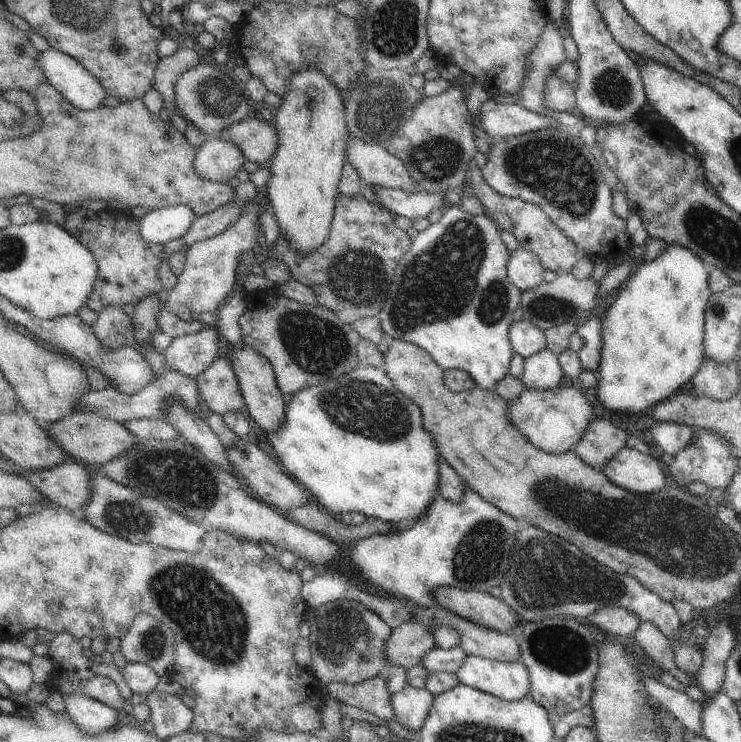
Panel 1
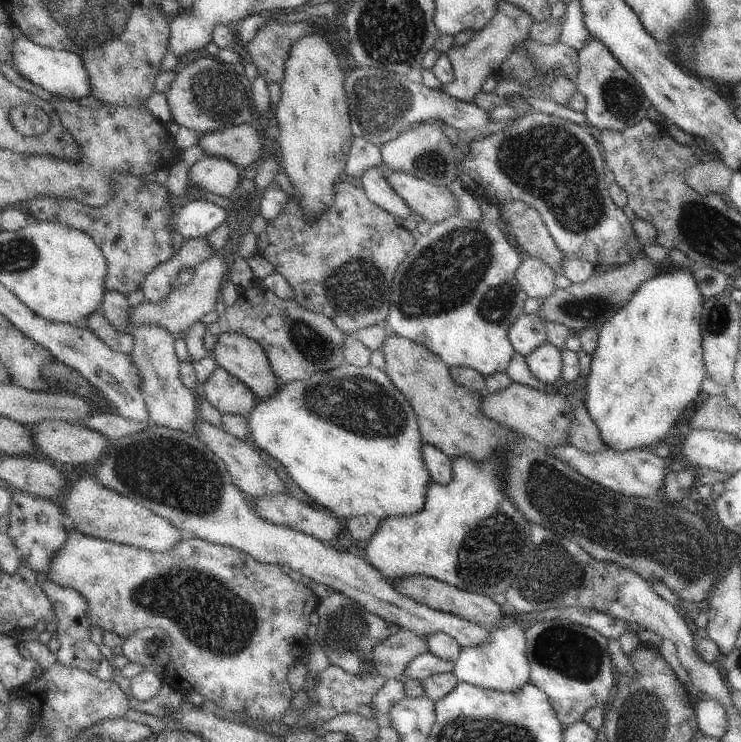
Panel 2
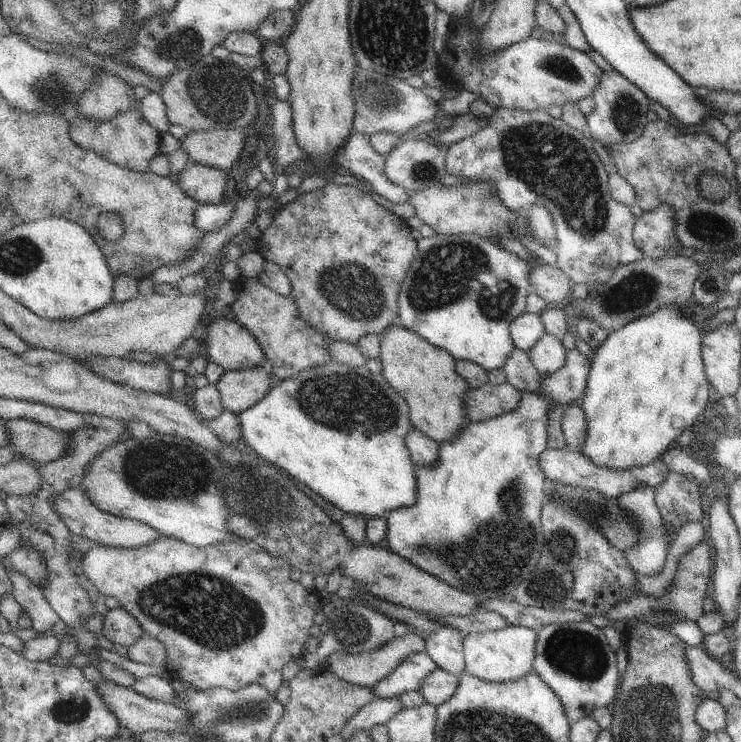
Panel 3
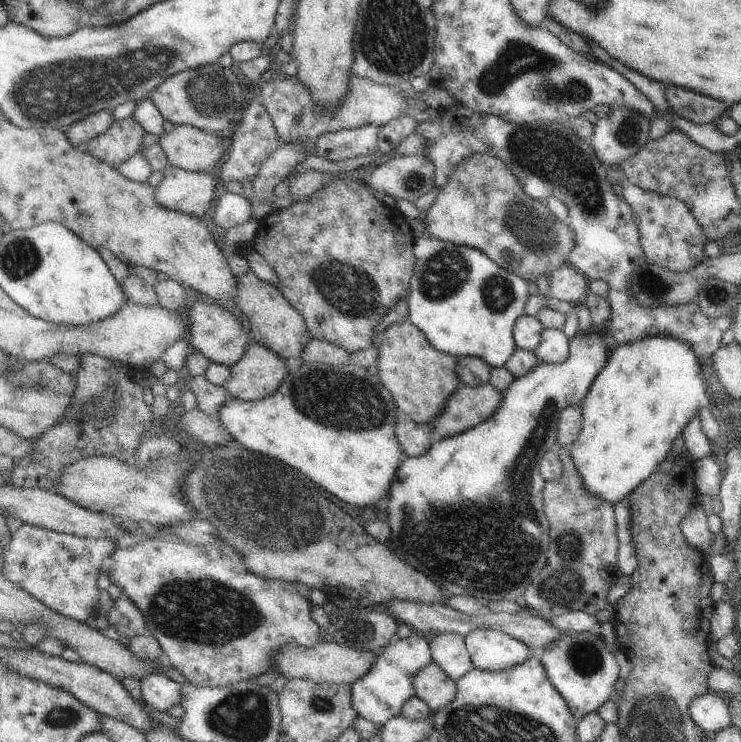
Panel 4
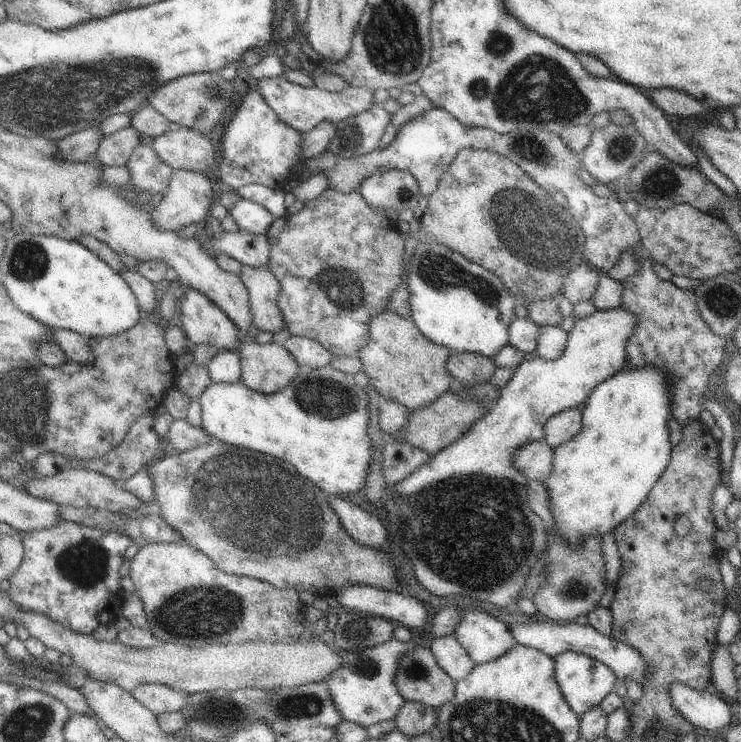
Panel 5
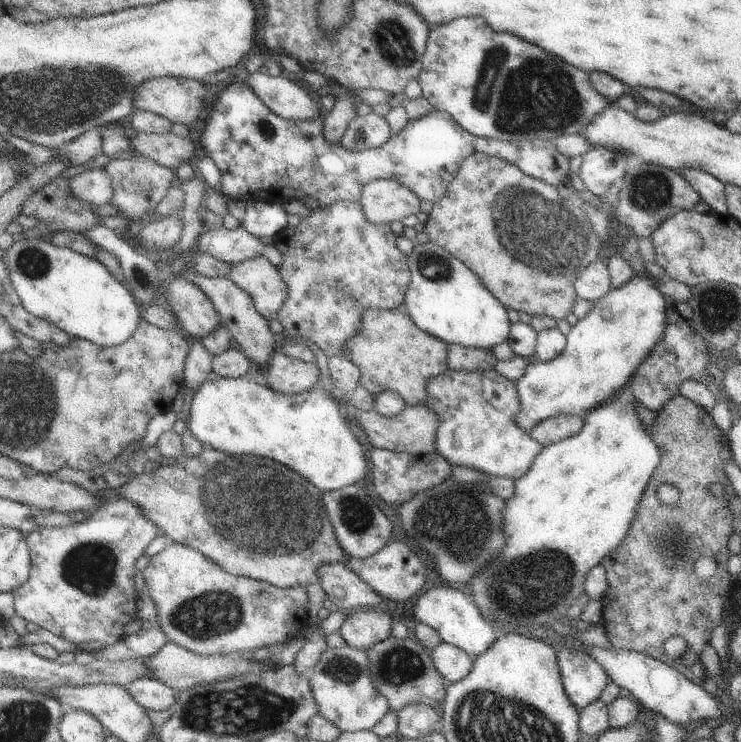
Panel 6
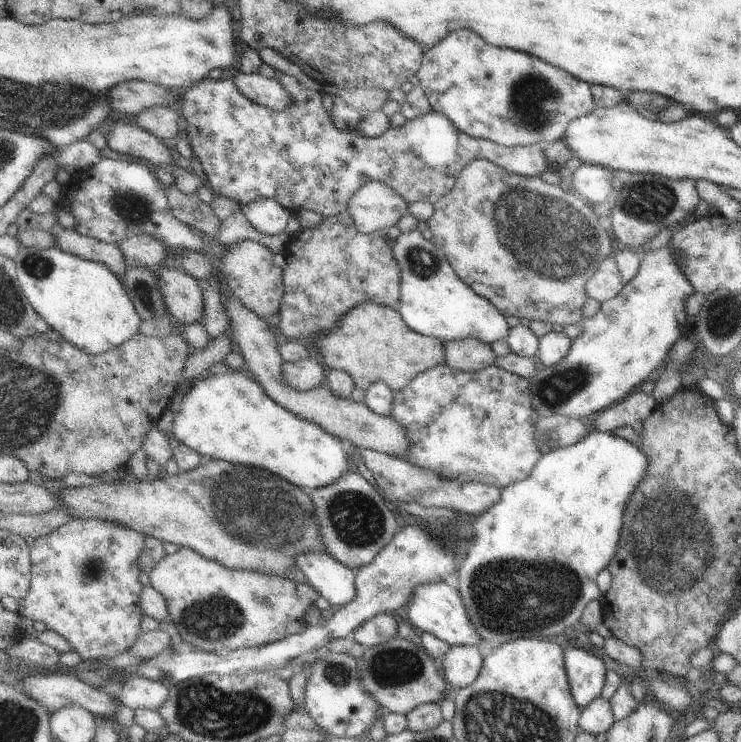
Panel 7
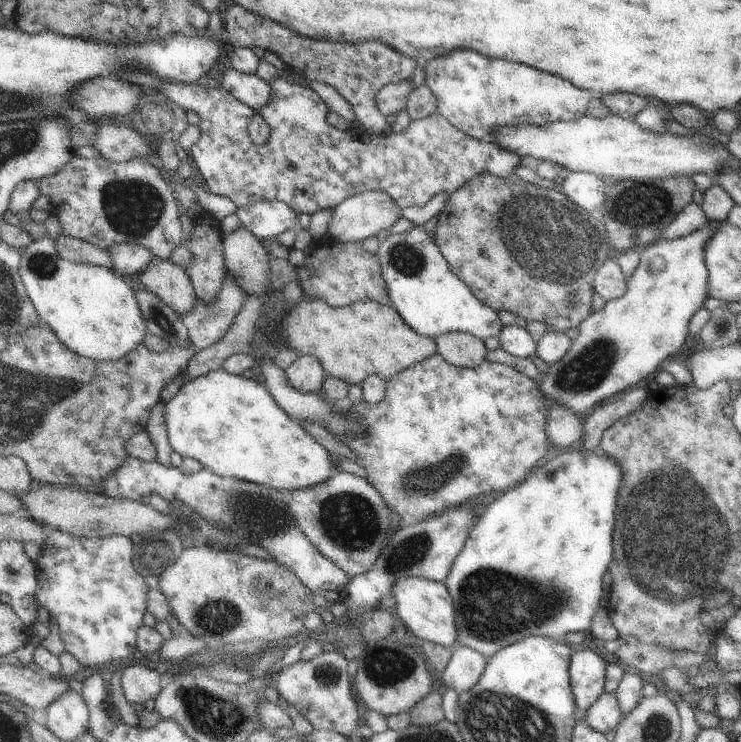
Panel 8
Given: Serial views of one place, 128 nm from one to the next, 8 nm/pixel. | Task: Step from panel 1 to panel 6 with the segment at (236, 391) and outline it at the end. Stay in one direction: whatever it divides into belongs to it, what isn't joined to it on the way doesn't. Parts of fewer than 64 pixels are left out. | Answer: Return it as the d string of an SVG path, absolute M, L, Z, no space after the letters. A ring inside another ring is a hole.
M282 351L270 358L268 368L259 372L266 380L266 386L282 394L300 394L320 383L317 362L306 362L290 358Z

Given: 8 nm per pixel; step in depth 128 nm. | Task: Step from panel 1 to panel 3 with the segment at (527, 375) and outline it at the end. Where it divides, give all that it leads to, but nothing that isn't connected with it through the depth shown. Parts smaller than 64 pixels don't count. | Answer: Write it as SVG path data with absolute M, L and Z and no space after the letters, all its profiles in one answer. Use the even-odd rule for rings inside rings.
M547 333L528 354L532 365L542 378L558 372L564 367L567 358L562 342Z

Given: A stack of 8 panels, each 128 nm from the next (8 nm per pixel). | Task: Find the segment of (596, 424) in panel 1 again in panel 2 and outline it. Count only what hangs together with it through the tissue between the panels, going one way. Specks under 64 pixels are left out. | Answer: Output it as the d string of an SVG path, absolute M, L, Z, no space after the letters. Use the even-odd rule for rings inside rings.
M583 403L574 406L572 424L568 428L568 442L586 452L606 450L606 444L600 438L600 430L592 422L592 418L590 418Z

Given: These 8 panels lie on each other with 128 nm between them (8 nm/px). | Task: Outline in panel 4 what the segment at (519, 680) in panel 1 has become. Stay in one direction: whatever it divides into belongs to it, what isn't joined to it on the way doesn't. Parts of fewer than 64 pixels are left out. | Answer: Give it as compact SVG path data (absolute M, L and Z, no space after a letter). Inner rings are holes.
M478 628L464 638L473 669L509 670L536 655L524 642L498 630Z

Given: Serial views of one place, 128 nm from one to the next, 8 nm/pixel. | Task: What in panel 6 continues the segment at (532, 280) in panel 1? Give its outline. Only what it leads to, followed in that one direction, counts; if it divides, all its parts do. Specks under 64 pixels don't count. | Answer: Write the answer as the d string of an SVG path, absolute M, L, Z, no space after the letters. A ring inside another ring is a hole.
M607 256L594 260L574 282L578 299L596 302L612 290L612 278L608 270Z

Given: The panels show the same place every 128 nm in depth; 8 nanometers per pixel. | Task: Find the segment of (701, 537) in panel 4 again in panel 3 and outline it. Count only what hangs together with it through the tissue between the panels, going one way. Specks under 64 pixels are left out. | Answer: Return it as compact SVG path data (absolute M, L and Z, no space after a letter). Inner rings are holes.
M670 471L664 483L655 489L655 504L665 525L673 532L678 532L686 520L704 522L705 516L700 505L702 493L695 481L690 482L681 473Z

